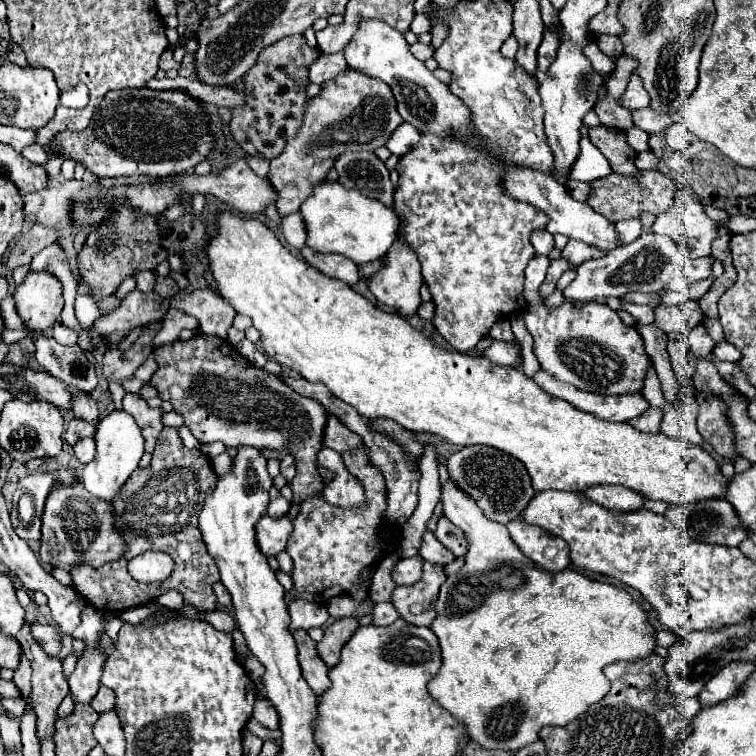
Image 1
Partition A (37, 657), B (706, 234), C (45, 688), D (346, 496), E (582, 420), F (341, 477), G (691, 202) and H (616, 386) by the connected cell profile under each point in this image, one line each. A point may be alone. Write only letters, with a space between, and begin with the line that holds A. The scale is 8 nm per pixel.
A C
B G
D F
E
H

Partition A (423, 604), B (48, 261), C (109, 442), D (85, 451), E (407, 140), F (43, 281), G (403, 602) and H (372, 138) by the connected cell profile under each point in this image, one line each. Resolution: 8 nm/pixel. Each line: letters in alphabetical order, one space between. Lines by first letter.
A G
B
C
D
E
F
H

